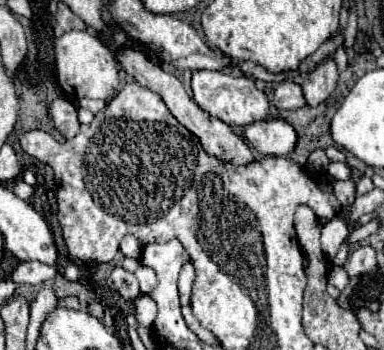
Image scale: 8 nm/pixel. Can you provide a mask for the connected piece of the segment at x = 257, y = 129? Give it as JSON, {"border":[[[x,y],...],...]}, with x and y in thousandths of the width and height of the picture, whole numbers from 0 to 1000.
{"border":[[[734,340],[646,357],[635,369],[635,397],[682,443],[750,443],[771,414],[766,363]]]}

